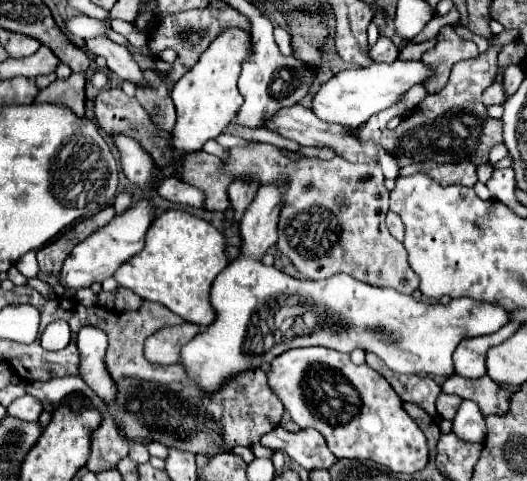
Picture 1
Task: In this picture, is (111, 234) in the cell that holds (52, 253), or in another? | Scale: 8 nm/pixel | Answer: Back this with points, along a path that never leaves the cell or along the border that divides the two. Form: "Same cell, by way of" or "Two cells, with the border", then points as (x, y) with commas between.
Two cells, with the border (59, 288), (59, 276), (64, 261), (69, 257), (69, 254), (77, 247), (79, 242), (107, 226), (116, 215)

